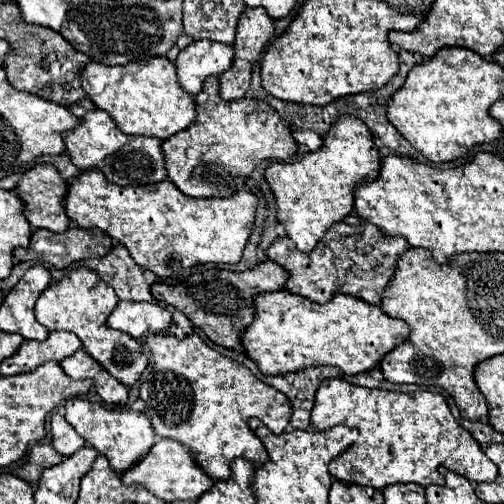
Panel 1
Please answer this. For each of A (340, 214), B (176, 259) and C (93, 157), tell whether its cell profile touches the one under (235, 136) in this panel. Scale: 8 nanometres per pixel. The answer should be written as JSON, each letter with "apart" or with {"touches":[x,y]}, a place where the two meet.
{"A":{"touches":[277,160]},"B":{"touches":[199,197]},"C":{"touches":[164,159]}}

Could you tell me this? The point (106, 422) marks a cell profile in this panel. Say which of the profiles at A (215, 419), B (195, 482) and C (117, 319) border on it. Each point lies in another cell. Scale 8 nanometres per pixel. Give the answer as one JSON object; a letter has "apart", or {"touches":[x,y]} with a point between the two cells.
{"A":{"touches":[150,423]},"B":{"touches":[140,459]},"C":"apart"}

